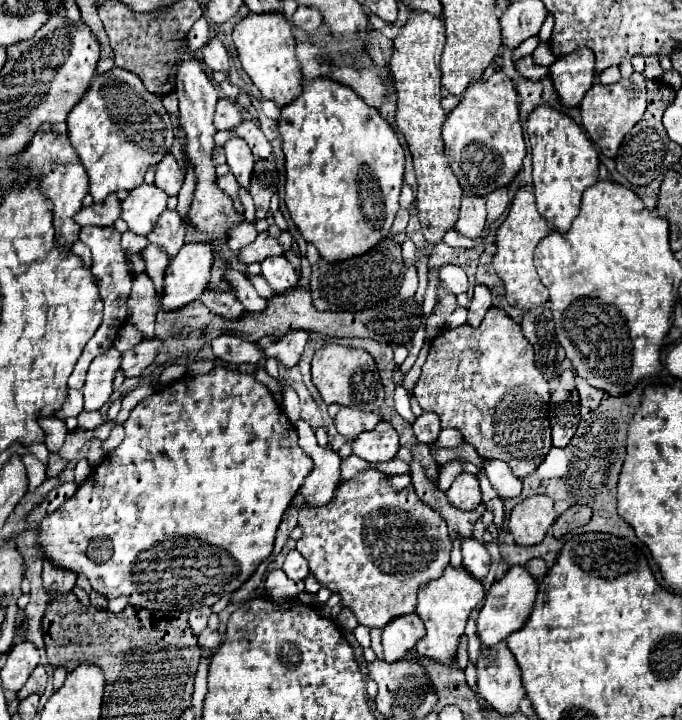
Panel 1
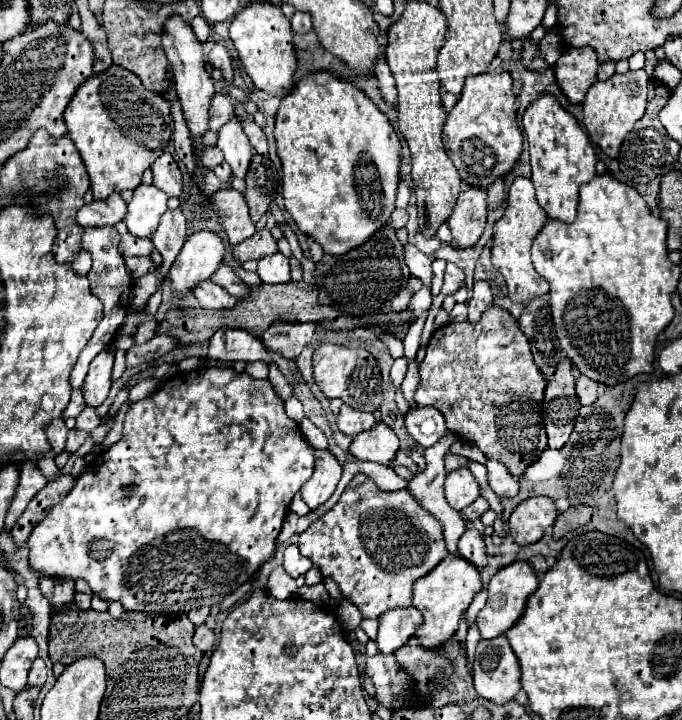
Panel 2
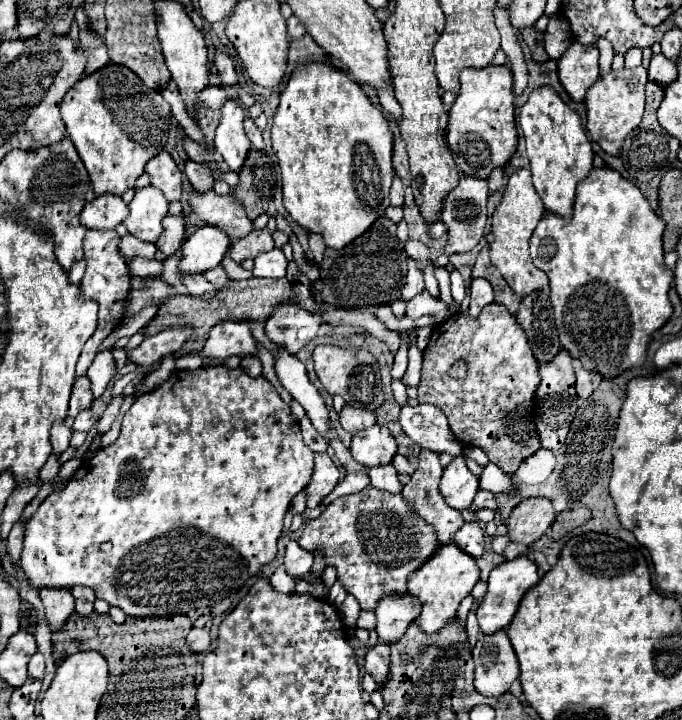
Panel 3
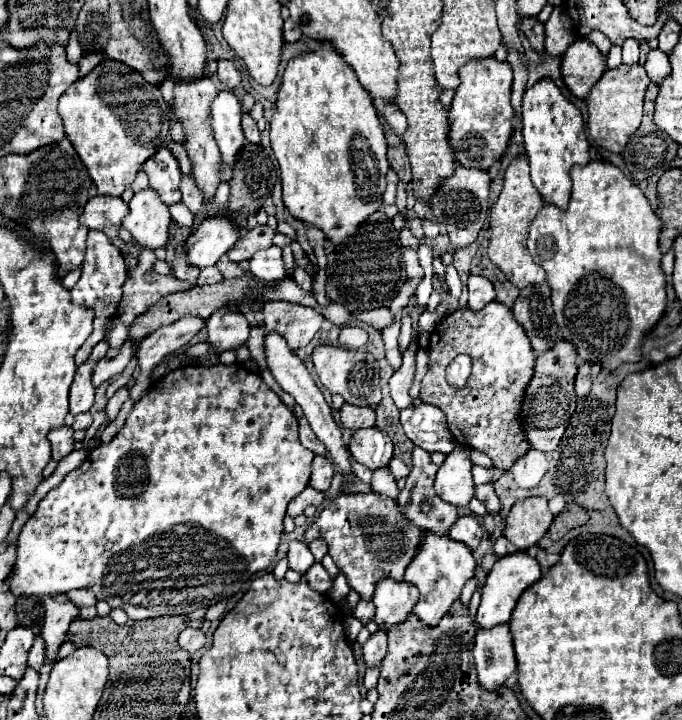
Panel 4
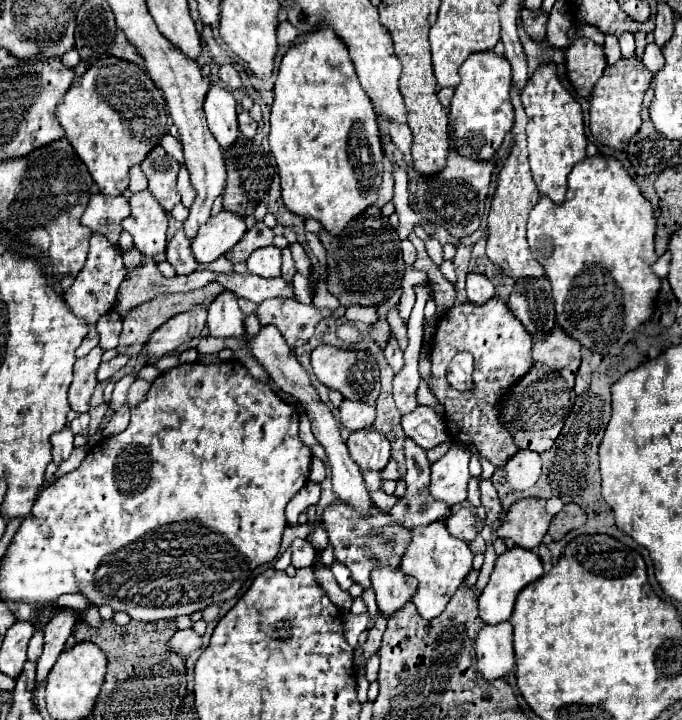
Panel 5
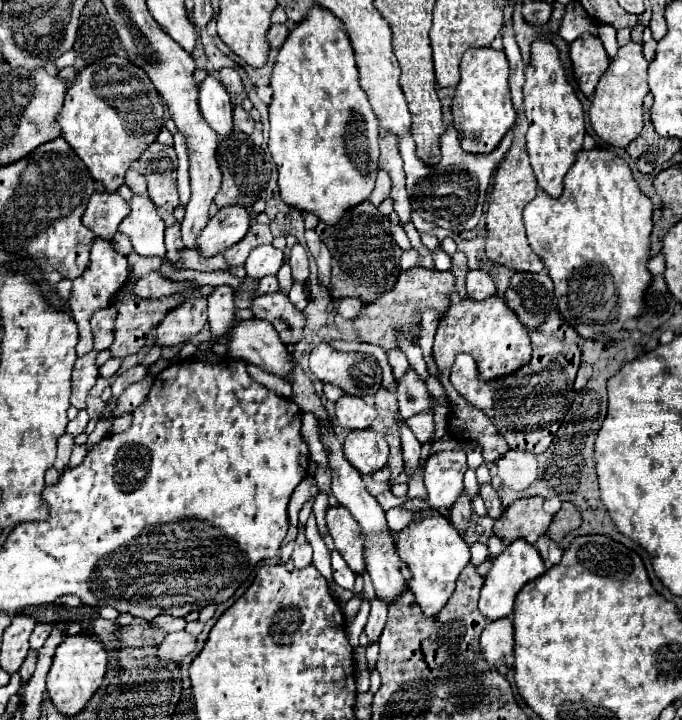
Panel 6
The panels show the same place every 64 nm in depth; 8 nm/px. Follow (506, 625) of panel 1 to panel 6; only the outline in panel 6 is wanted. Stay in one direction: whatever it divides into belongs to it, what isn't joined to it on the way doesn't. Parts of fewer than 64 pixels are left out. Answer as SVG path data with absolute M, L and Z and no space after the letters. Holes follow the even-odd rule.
M514 540L512 544L506 546L506 550L500 556L494 558L492 570L486 574L484 586L480 590L480 602L478 602L480 612L490 620L498 620L498 618L508 616L514 608L514 598L520 592L520 588L526 582L542 576L544 572L546 572L546 566L544 566L538 550L532 544L524 544L524 540Z

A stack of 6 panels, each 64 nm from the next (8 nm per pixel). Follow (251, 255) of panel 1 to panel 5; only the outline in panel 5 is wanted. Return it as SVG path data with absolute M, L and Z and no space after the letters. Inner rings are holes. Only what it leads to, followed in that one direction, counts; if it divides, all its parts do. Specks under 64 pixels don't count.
M256 222L248 232L246 236L232 248L228 250L224 256L236 264L236 262L244 262L256 248L262 248L262 246L270 246L272 244L272 230L268 226L264 226L264 222Z

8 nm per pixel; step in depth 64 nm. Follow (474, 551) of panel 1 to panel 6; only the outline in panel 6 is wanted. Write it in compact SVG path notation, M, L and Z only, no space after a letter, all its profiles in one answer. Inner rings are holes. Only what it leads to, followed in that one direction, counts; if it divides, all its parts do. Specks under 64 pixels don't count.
M464 490L464 492L458 496L458 500L456 500L456 504L452 506L452 510L450 510L450 520L452 520L452 524L456 526L458 532L464 532L464 528L466 528L468 522L470 522L470 514L472 514L470 496L468 496L468 492Z

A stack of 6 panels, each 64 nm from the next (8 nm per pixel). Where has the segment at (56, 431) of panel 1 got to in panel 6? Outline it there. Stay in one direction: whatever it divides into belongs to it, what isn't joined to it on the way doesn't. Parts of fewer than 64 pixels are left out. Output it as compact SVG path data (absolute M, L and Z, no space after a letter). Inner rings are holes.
M70 434L60 436L60 440L58 440L58 456L56 456L56 462L54 462L54 468L58 472L64 472L68 468L72 448L74 448L74 438Z

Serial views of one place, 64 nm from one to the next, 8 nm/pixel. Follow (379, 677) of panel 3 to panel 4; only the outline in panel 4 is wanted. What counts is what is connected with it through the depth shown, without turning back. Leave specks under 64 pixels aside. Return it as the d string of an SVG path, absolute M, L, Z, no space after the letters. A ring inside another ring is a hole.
M380 628L378 632L374 632L368 642L362 646L364 650L364 662L366 666L380 666L384 654L386 654L386 632Z

